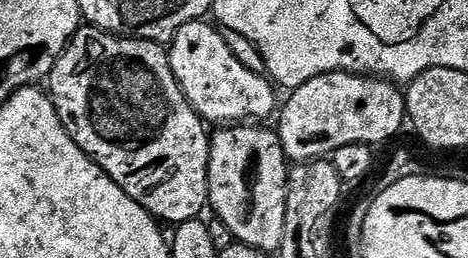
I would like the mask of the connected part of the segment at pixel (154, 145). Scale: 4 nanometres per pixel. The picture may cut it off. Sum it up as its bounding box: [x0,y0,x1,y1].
[49,26,211,225]

